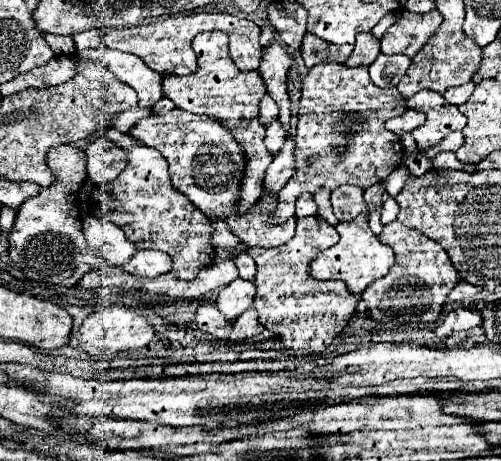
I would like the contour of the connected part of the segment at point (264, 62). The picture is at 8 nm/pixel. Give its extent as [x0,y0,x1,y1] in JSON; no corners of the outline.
[259,42,293,132]

